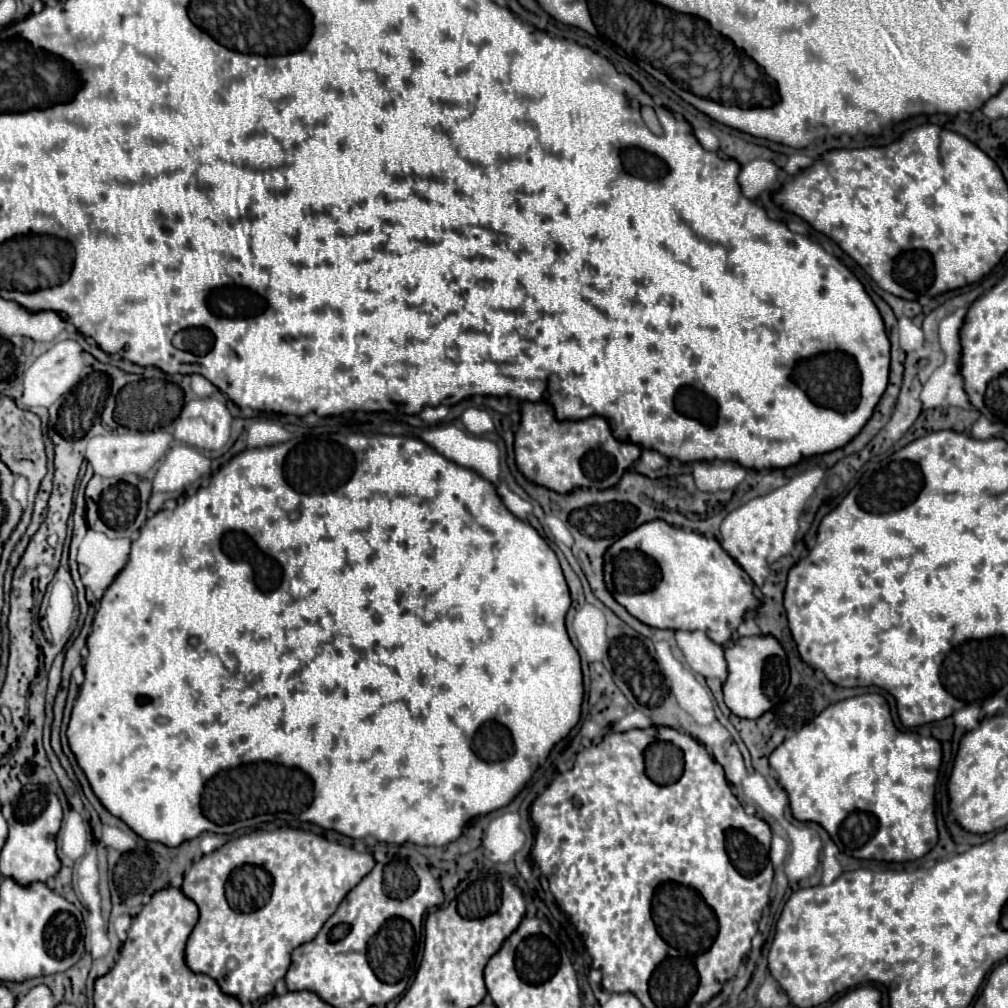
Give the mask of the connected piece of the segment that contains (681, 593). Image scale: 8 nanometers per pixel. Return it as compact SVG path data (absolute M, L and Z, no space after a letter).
M663 520L647 522L619 538L605 554L605 578L613 598L643 624L689 632L701 630L719 646L731 642L743 616L761 606L753 594L753 580L715 538L685 532Z

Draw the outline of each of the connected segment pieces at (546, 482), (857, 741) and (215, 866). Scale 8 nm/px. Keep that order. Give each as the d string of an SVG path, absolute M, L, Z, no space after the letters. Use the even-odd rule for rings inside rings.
M523 402L521 424L515 432L515 462L519 472L537 486L563 494L575 488L603 490L617 484L623 472L633 466L639 456L641 448L631 442L615 440L609 426L599 422L599 416L559 422L551 404Z
M861 694L849 700L841 700L837 704L831 704L825 708L813 722L803 726L795 736L787 738L769 758L769 764L773 770L777 770L779 784L787 790L789 794L789 806L791 812L797 820L801 822L817 822L821 824L831 840L839 846L841 852L853 856L853 858L867 858L867 860L895 860L895 862L907 862L907 860L917 860L925 856L939 840L937 832L937 820L935 820L935 782L939 778L939 766L941 766L941 742L935 738L925 738L917 732L899 732L891 720L891 710L889 704L881 694Z
M299 828L253 832L229 840L213 854L195 862L183 880L181 890L199 906L201 912L199 922L187 940L187 966L193 972L215 978L225 994L239 998L243 1004L265 998L273 992L275 982L285 976L291 964L291 952L317 936L325 920L337 910L339 902L373 870L373 866L373 854L357 852ZM231 956L237 958L239 966L237 970L227 972L225 960Z

